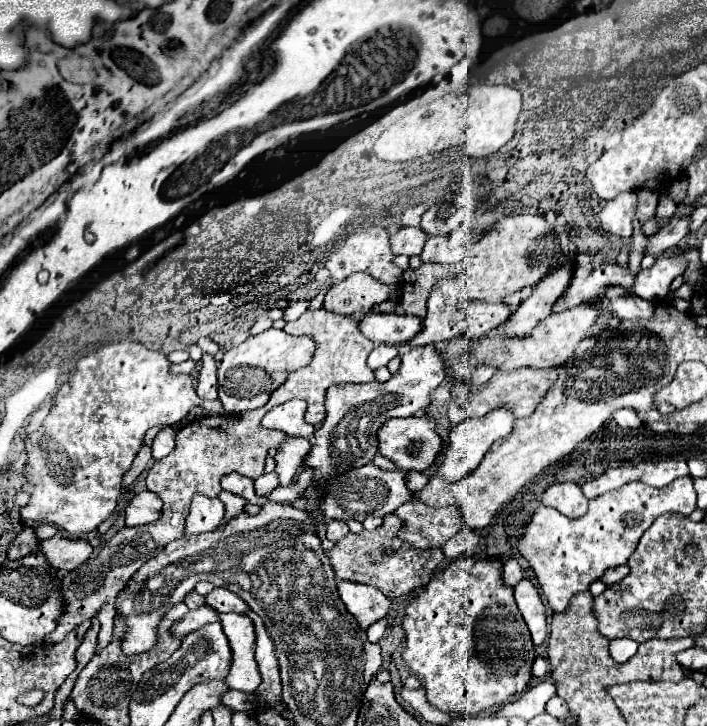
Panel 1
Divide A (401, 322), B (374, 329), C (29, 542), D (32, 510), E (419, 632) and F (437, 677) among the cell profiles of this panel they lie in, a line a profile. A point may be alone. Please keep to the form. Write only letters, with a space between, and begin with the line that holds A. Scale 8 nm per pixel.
A B
C
D
E F

